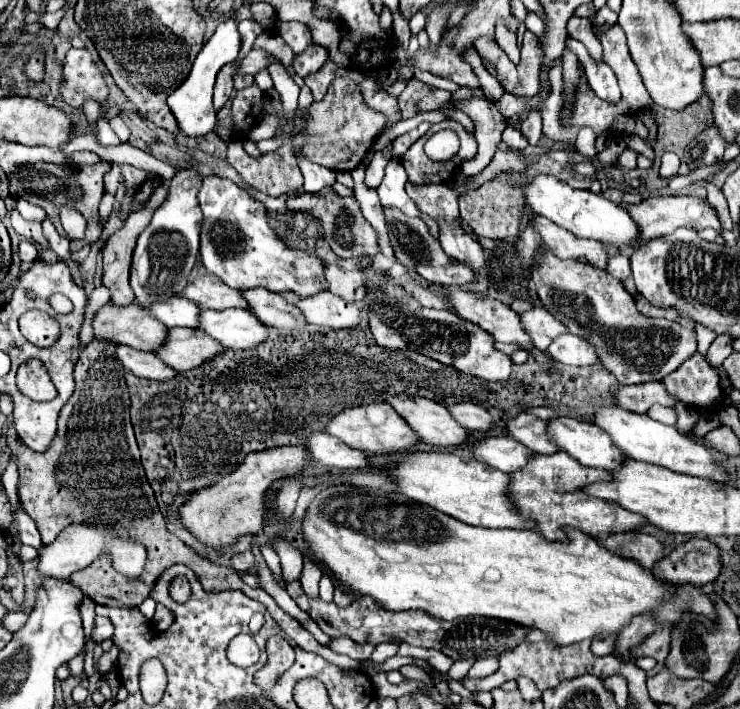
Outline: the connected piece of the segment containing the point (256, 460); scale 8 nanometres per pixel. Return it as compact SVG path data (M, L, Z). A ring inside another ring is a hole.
M304 445L248 453L244 463L238 465L232 475L206 489L198 489L196 493L192 493L192 497L180 509L184 527L210 547L228 547L246 533L256 535L264 527L266 495L272 483L278 479L296 477L308 465L310 459L312 457L308 457L308 449L304 449Z

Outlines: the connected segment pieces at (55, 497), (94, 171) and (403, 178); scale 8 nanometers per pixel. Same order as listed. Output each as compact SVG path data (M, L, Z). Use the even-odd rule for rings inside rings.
M92 339L86 347L80 349L80 359L74 367L76 389L60 411L56 437L44 453L36 453L24 447L14 427L10 427L6 433L8 447L18 463L18 499L22 509L36 523L42 541L52 543L60 535L60 531L72 523L110 523L124 537L142 543L148 549L148 561L142 577L138 579L122 577L112 567L112 561L108 557L100 557L86 569L74 573L72 581L76 581L76 585L94 603L108 607L138 607L150 595L156 579L164 569L174 563L184 563L200 577L200 583L206 591L218 593L228 589L242 589L244 593L248 593L248 597L266 605L282 631L298 647L320 653L326 661L336 663L344 669L358 669L358 661L346 655L338 655L326 645L320 645L312 637L312 633L304 631L304 627L292 615L282 611L264 589L252 589L244 585L234 569L208 561L194 549L186 547L184 541L180 541L176 535L168 533L164 517L156 505L154 491L140 463L140 451L130 423L130 393L124 377L126 371L116 357L116 345L118 343L114 341Z
M100 161L96 165L76 165L76 185L82 185L82 199L78 201L78 211L86 217L88 221L88 231L84 237L84 245L92 245L100 239L102 235L102 225L98 221L98 205L104 193L102 177L110 171L108 161Z
M392 159L386 167L386 175L384 175L382 185L376 189L378 195L380 195L382 205L384 207L398 207L408 217L420 217L426 220L428 217L422 214L420 209L416 209L416 203L404 191L406 181L408 181L408 175L404 173L404 167L400 165L398 159Z

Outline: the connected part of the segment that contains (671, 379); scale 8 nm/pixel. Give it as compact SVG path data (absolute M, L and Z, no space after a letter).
M698 353L686 359L684 365L680 365L680 369L670 373L662 383L666 385L670 395L692 407L704 409L710 403L714 405L720 403L722 397L716 371Z

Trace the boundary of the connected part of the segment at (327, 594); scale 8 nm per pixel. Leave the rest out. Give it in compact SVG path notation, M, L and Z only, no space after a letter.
M324 571L322 579L320 579L320 599L332 601L332 593L334 593L334 581L332 581L332 575L328 575L328 571Z

